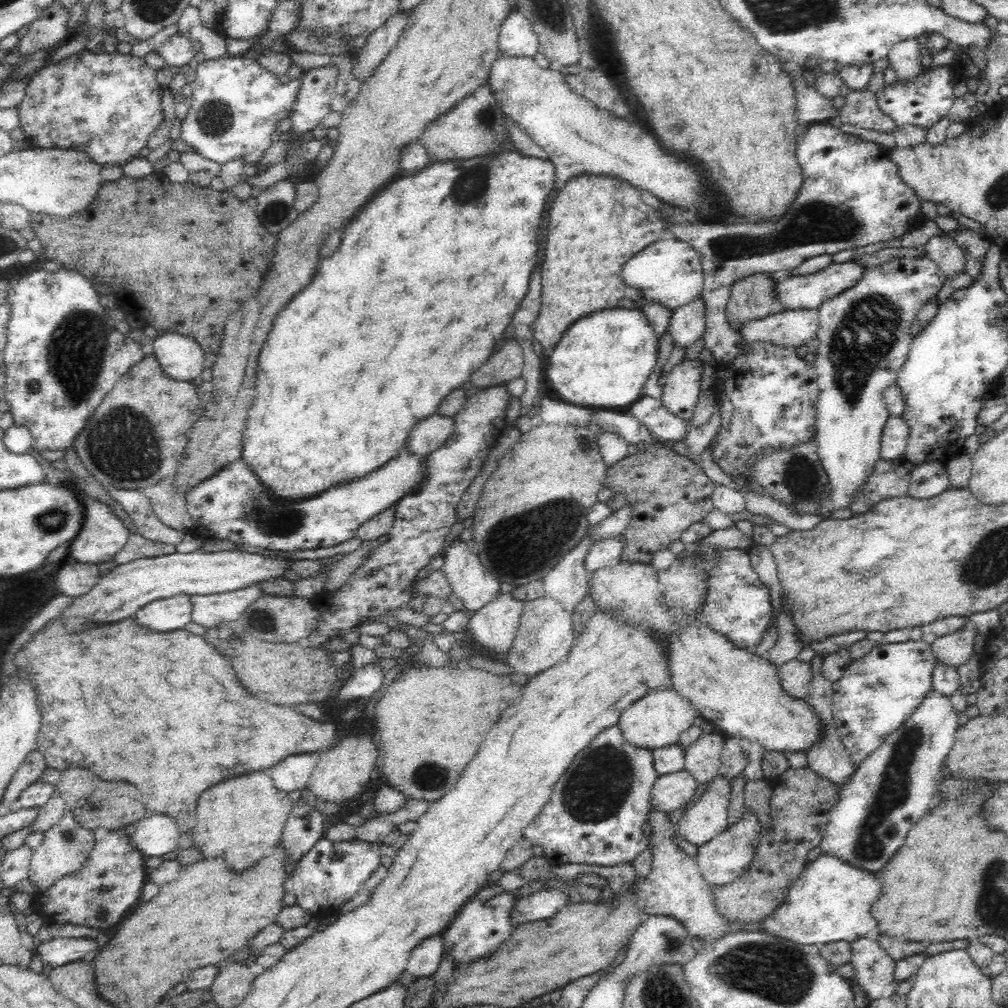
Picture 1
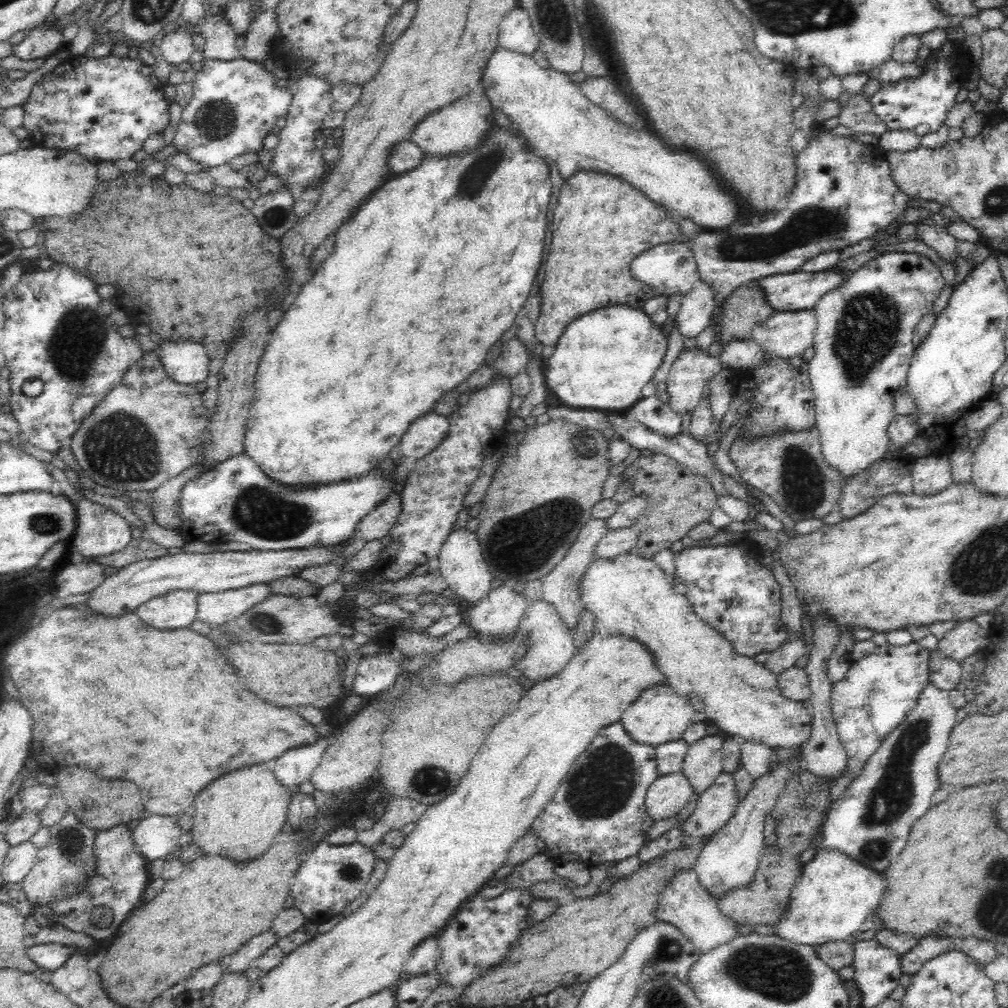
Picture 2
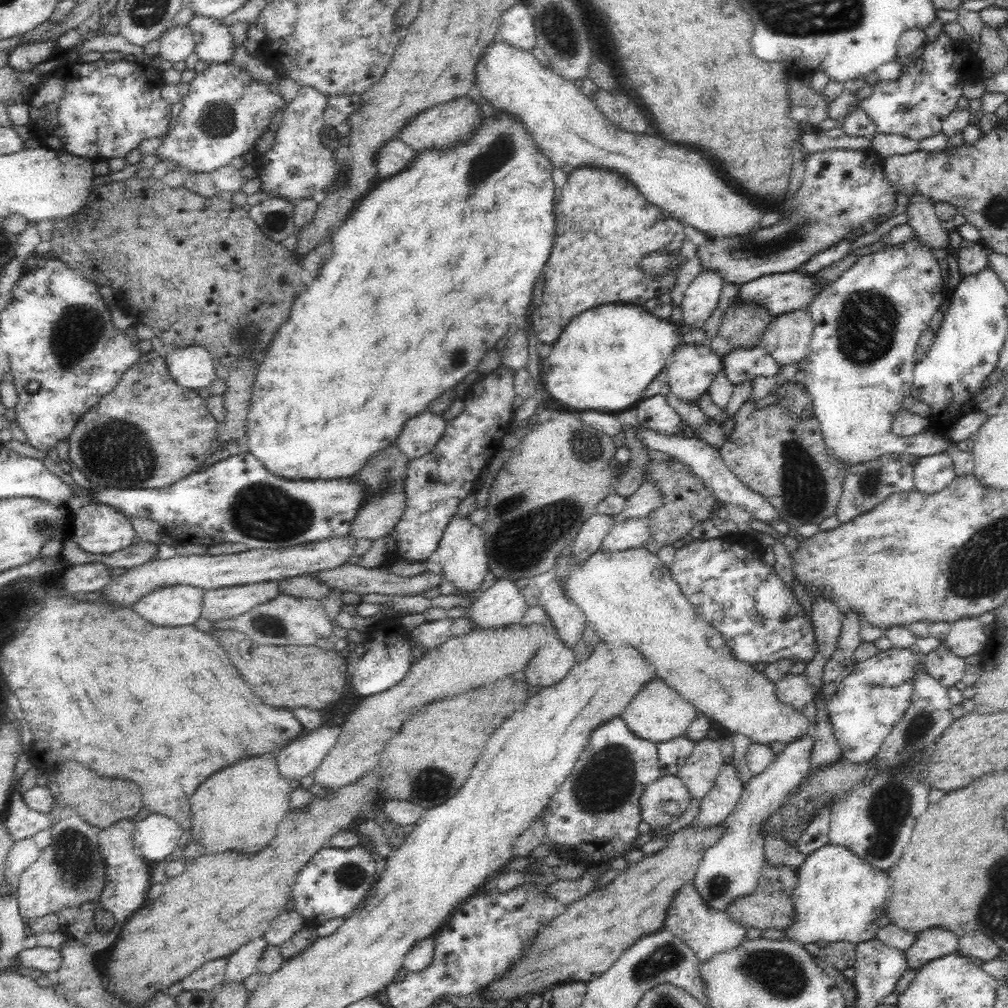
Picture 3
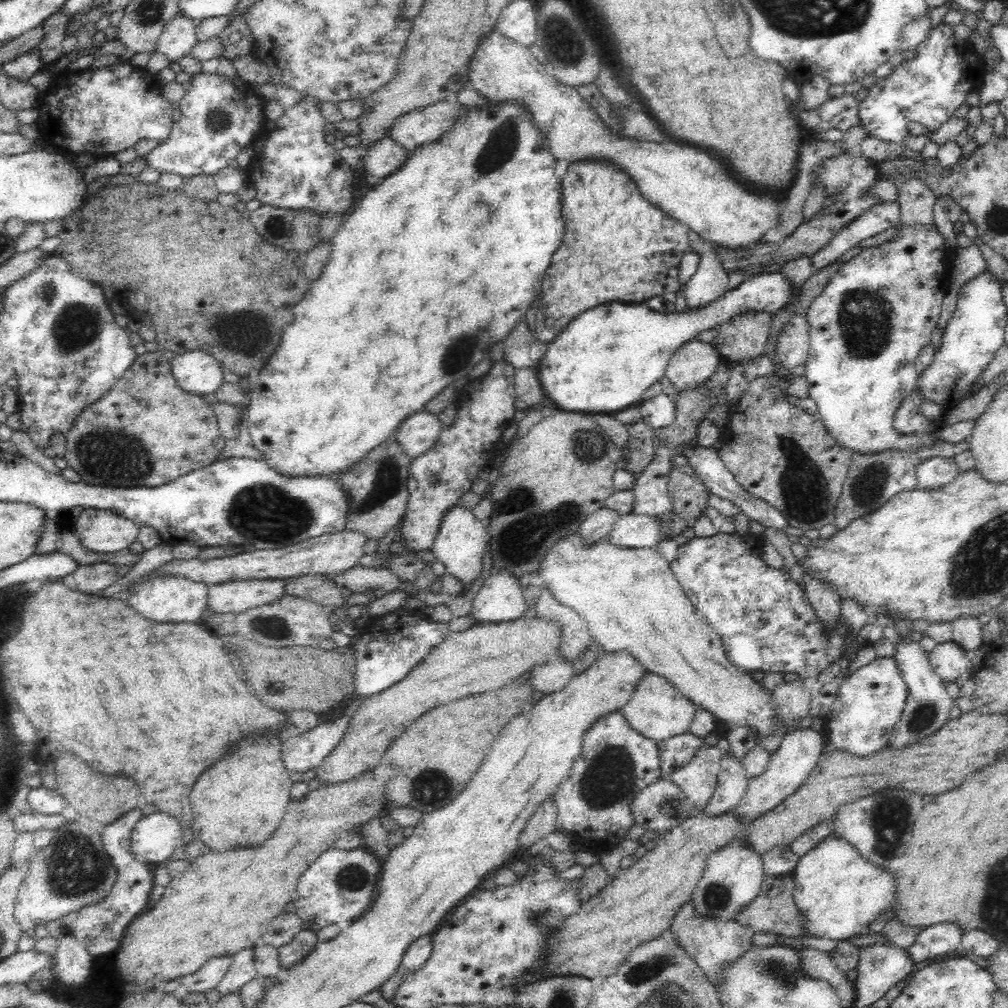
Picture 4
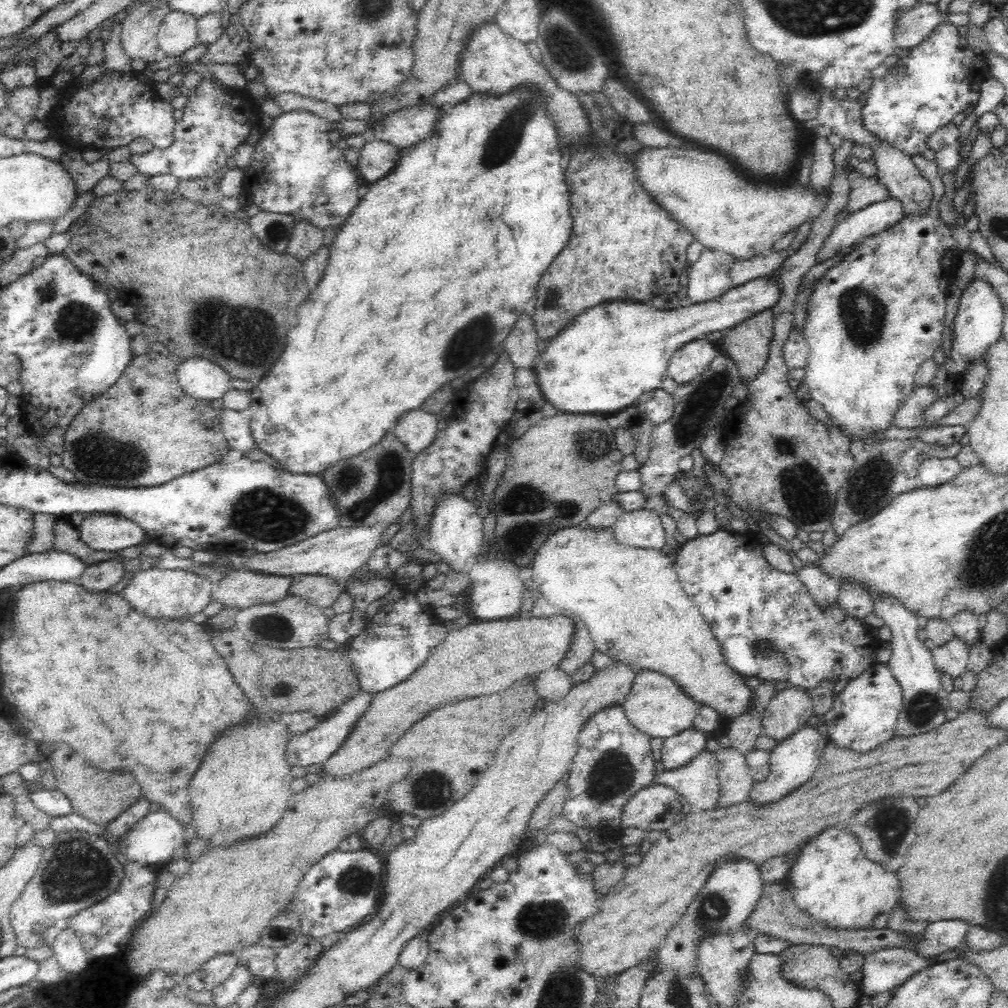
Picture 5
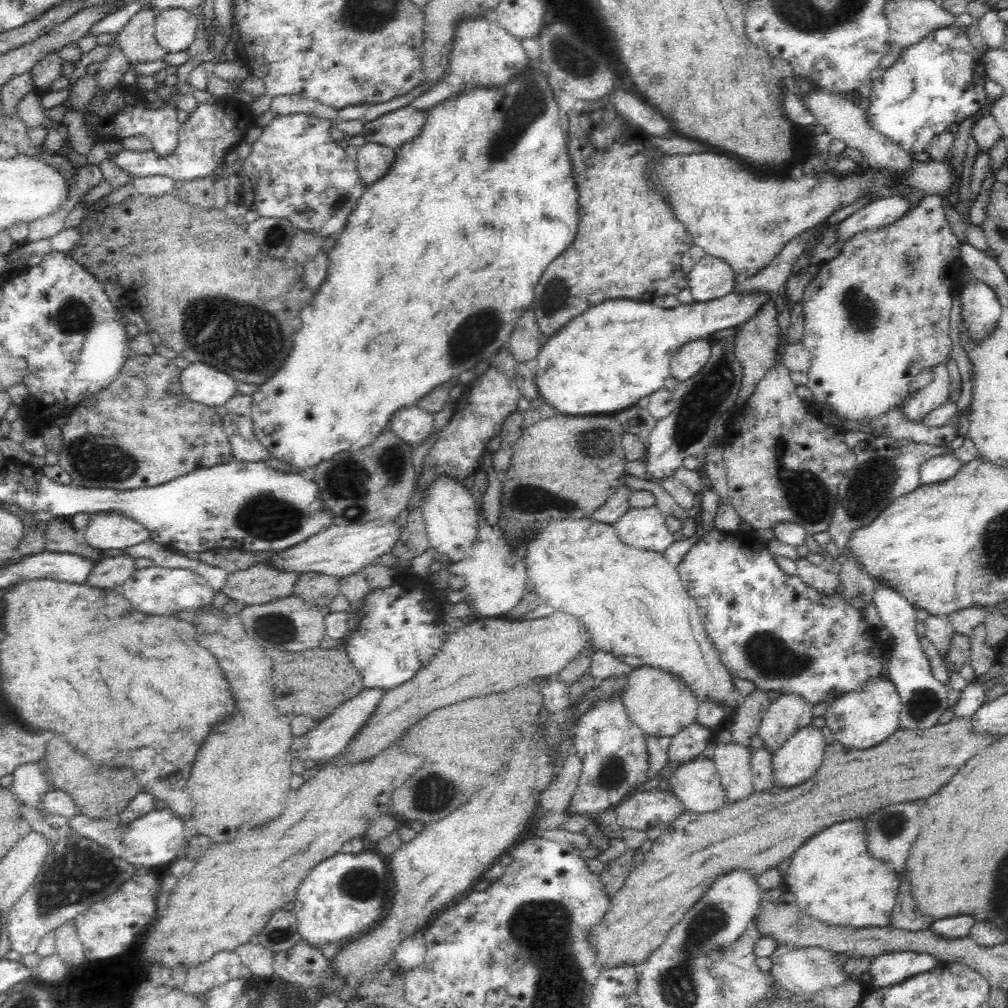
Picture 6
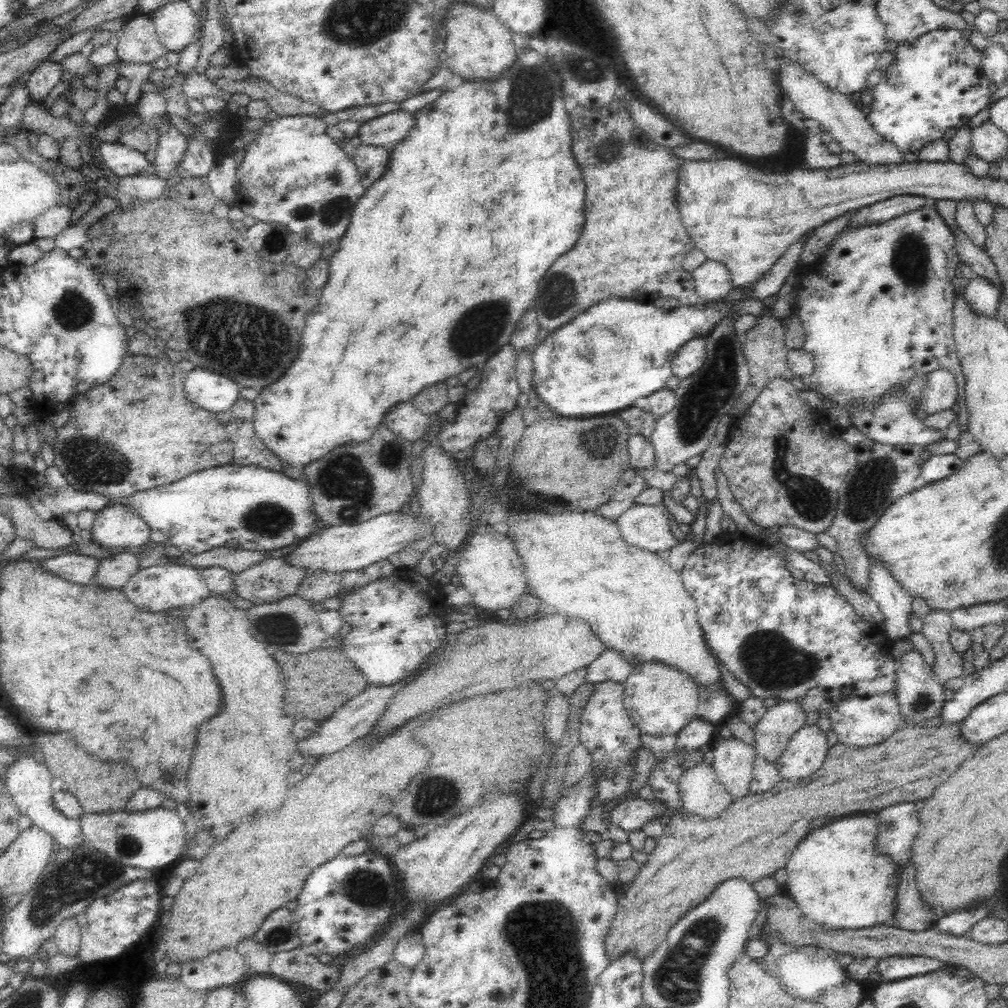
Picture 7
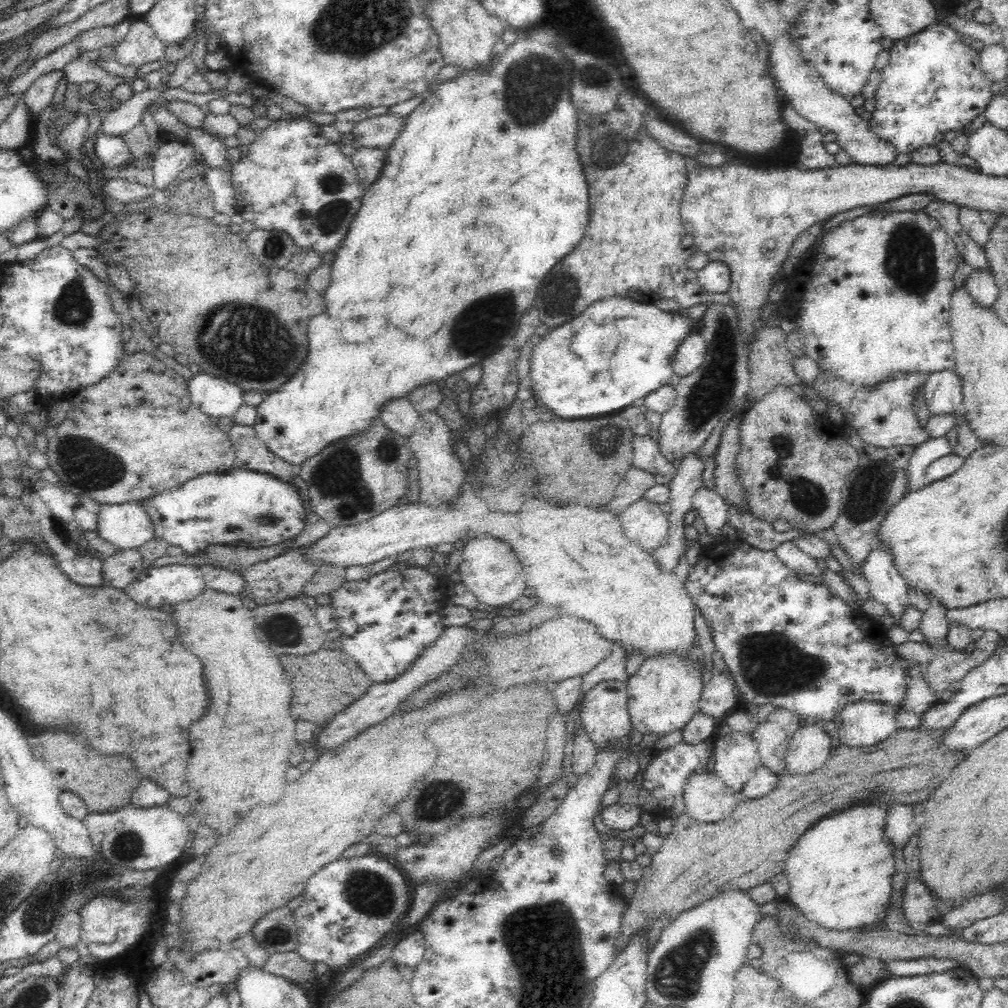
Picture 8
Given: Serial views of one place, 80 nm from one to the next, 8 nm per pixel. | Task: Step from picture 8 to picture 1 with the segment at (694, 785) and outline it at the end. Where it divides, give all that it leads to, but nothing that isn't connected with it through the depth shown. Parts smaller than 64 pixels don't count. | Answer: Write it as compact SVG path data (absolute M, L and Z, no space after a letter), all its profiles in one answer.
M715 730L702 736L685 748L684 770L691 774L698 784L708 784L718 775L720 758L726 735Z

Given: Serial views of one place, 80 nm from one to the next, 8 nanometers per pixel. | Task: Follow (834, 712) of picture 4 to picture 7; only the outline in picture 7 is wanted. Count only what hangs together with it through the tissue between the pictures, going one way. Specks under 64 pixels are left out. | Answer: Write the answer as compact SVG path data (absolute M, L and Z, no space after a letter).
M895 693L876 694L864 696L864 698L846 698L840 700L829 713L832 730L838 735L840 743L850 746L864 748L884 742L892 736L896 730L904 728L905 720L902 720L897 695Z

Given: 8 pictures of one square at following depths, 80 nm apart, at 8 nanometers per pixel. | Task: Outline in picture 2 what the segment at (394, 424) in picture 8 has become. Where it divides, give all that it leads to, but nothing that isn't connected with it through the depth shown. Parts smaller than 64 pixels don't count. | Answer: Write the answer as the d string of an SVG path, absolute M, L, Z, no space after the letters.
M434 412L422 415L406 429L396 452L400 456L422 458L439 446L448 429L449 417Z

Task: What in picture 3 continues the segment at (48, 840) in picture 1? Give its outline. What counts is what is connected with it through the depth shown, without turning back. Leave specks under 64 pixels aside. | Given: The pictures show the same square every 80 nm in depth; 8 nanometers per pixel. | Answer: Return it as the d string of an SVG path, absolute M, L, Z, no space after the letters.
M73 813L72 816L54 823L50 829L51 842L49 846L41 850L38 858L19 876L16 883L19 913L26 923L51 912L58 915L64 906L70 908L70 906L78 906L78 904L90 902L90 900L98 903L100 892L106 886L106 865L104 865L104 857L100 853L98 828Z

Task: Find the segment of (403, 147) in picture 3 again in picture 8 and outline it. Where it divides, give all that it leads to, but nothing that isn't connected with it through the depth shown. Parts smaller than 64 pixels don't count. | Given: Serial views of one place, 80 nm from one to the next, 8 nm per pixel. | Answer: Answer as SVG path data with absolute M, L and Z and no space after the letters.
M360 147L351 156L360 185L366 190L378 180L386 160L386 149Z

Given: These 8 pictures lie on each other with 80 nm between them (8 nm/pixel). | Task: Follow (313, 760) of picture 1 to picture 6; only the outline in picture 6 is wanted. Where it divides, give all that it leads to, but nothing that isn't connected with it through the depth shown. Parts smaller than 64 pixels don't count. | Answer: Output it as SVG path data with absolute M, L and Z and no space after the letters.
M366 688L362 690L358 696L354 696L352 700L344 702L342 706L338 706L328 718L324 718L316 728L312 728L310 732L304 734L304 736L298 736L294 738L292 742L292 759L299 758L300 760L314 760L314 762L328 761L334 756L339 756L346 746L352 742L358 734L362 731L362 728L369 722L368 716L372 717L372 714L376 711L380 698L388 692L382 688Z

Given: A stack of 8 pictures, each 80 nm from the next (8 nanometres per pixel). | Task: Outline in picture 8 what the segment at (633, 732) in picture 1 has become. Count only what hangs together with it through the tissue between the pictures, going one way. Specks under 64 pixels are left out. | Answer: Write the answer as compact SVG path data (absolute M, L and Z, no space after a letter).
M679 654L650 656L632 677L628 678L627 694L629 716L633 728L642 734L658 732L663 735L683 730L684 726L699 711L699 700L706 681L702 660L696 657L681 658Z

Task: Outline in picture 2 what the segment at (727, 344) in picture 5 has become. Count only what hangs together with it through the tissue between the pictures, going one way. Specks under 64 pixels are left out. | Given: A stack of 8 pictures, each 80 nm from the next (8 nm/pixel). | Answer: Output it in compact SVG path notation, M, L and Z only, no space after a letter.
M757 280L738 286L728 296L726 307L721 316L721 329L714 342L706 349L708 353L718 357L722 346L730 340L750 339L752 326L766 322L775 312L765 299Z

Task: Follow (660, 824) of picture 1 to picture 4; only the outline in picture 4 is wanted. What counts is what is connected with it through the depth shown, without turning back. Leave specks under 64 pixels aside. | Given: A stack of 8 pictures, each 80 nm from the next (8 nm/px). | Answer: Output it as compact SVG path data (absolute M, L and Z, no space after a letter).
M690 898L678 910L674 922L668 928L667 935L680 941L680 945L690 955L690 958L693 958L694 962L702 969L712 986L716 987L720 984L722 968L728 962L734 962L738 956L742 956L752 946L752 937L755 935L755 930L742 926L736 920L718 920L717 918L706 918L697 914Z

